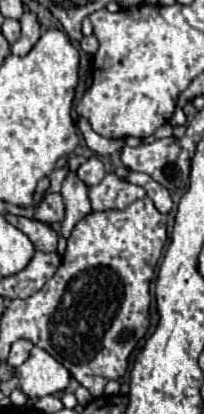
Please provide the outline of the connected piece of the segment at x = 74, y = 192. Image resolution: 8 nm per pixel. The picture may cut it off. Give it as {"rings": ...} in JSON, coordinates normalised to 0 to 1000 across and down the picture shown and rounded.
{"rings":[[[353,377],[333,386],[343,396],[343,420],[304,440],[304,478],[324,498],[324,527],[304,531],[304,570],[333,575],[353,551],[422,522],[441,517],[441,483],[431,483],[431,454],[412,449],[402,435],[373,430],[373,406],[412,391],[402,377]]]}

